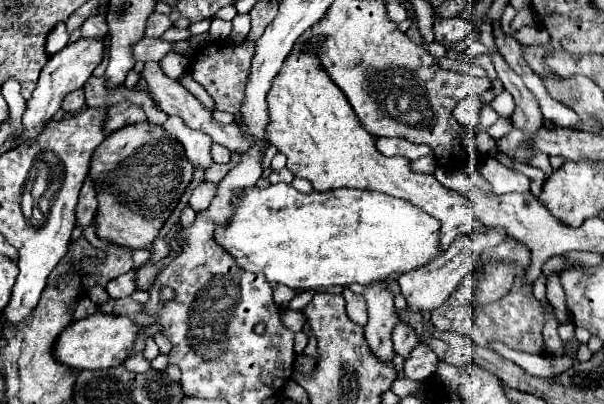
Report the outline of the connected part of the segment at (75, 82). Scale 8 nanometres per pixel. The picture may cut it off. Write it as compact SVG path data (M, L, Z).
M79 39L75 43L69 43L67 47L63 47L59 53L51 55L47 65L41 69L41 75L39 75L39 81L37 81L37 87L35 91L31 93L31 99L27 101L27 107L25 107L25 113L21 117L21 125L23 125L23 133L19 137L19 145L25 145L29 141L33 141L47 125L47 121L61 109L61 103L63 99L79 89L93 73L93 69L99 65L103 57L103 39Z

